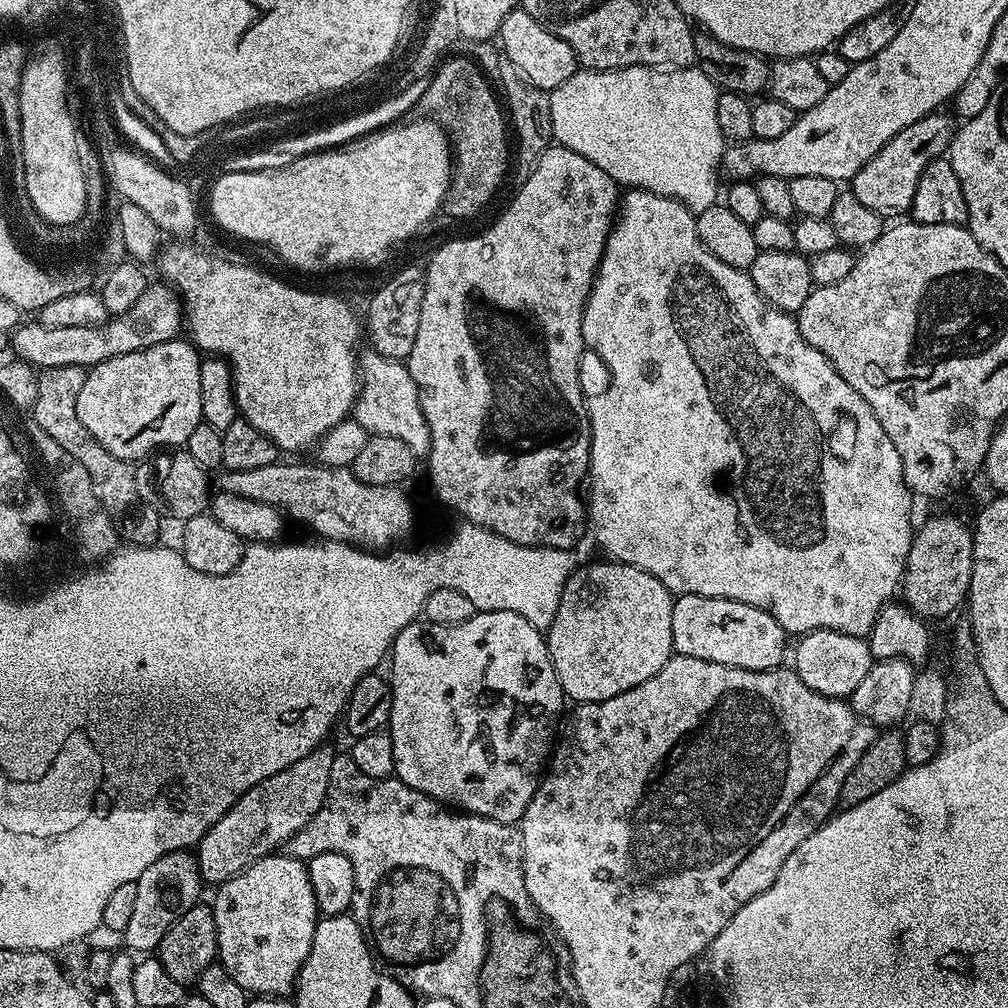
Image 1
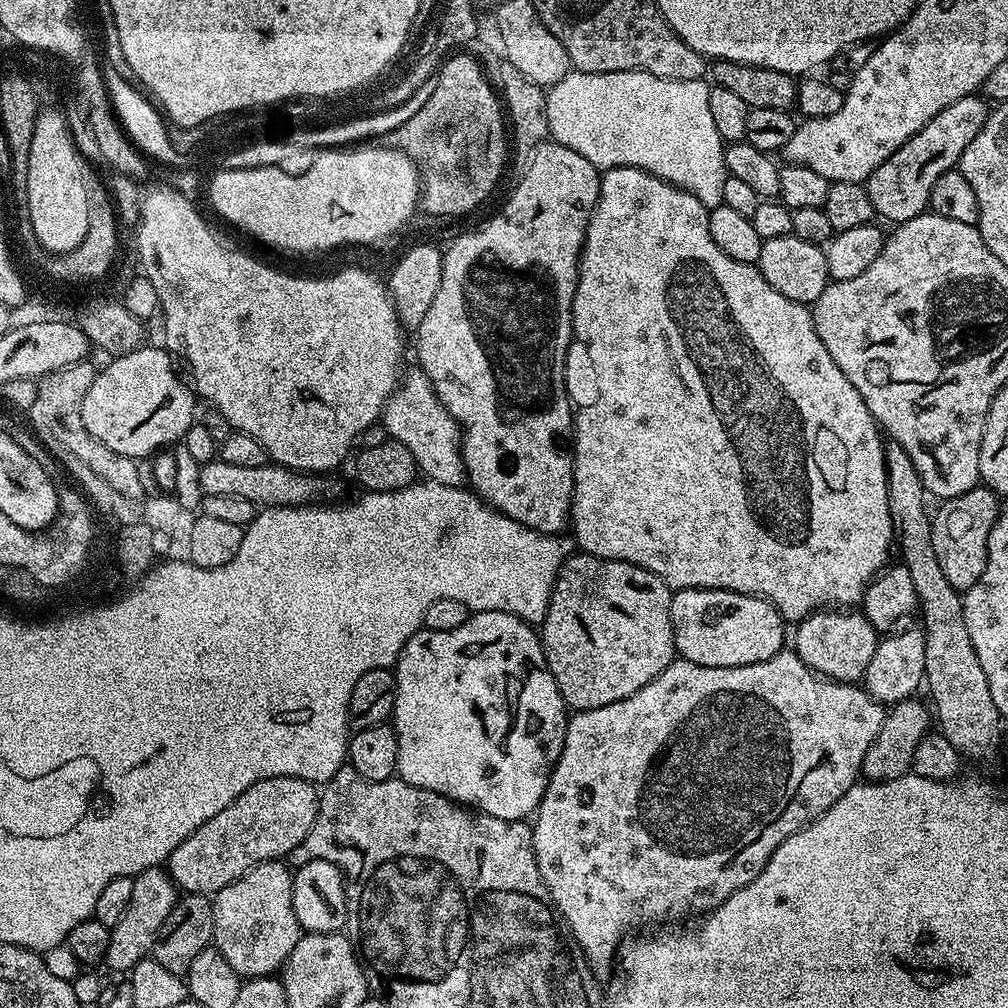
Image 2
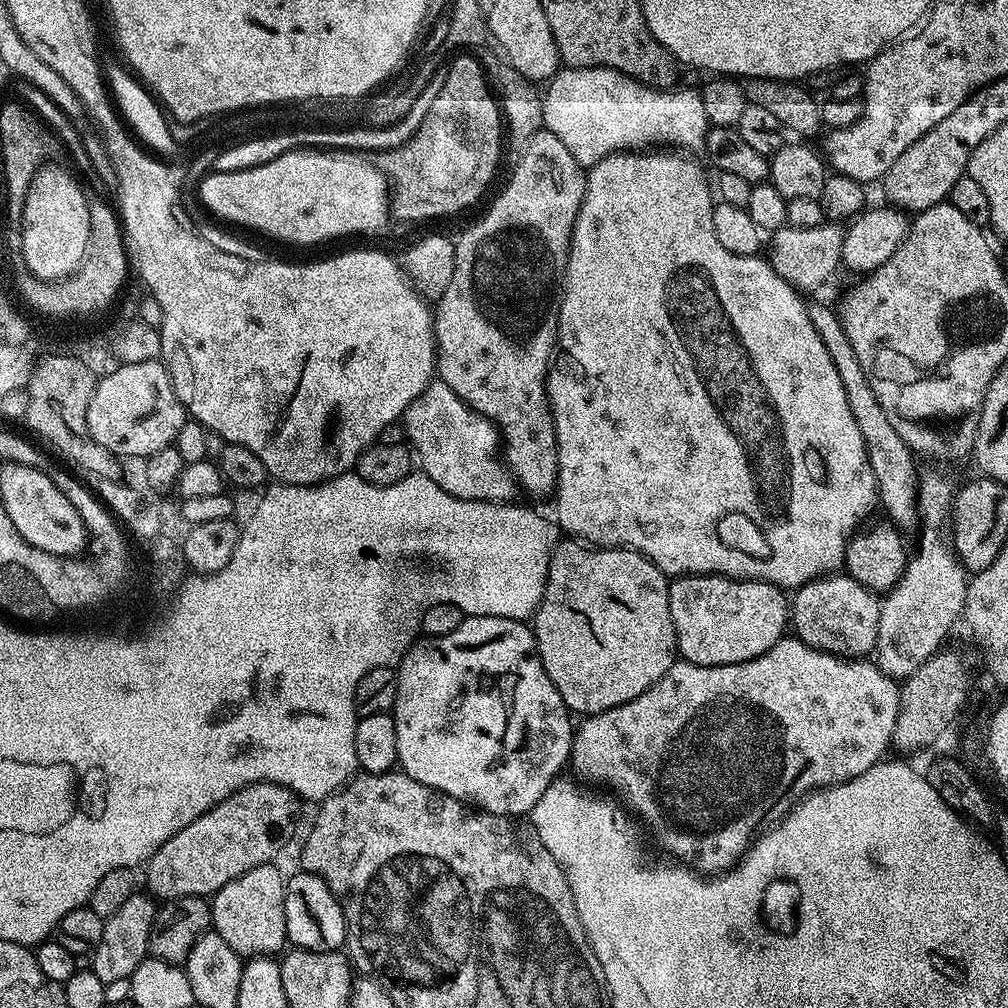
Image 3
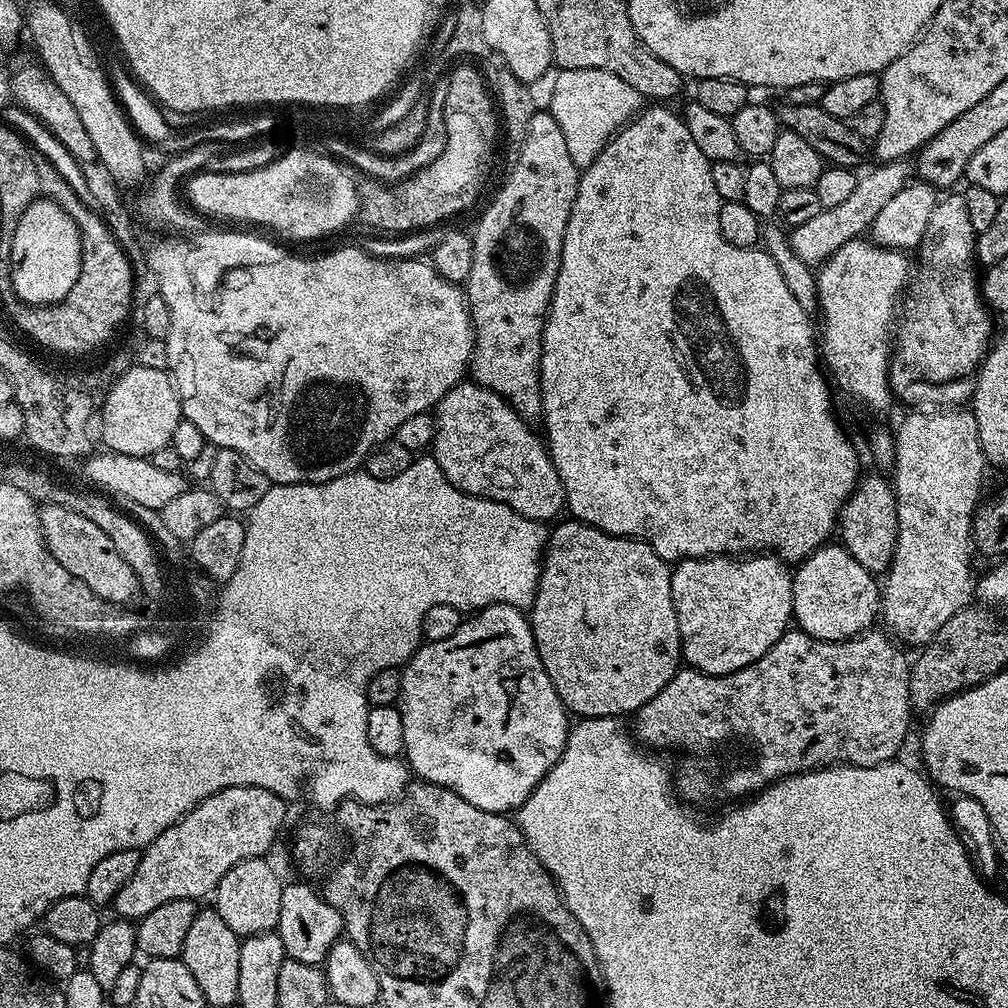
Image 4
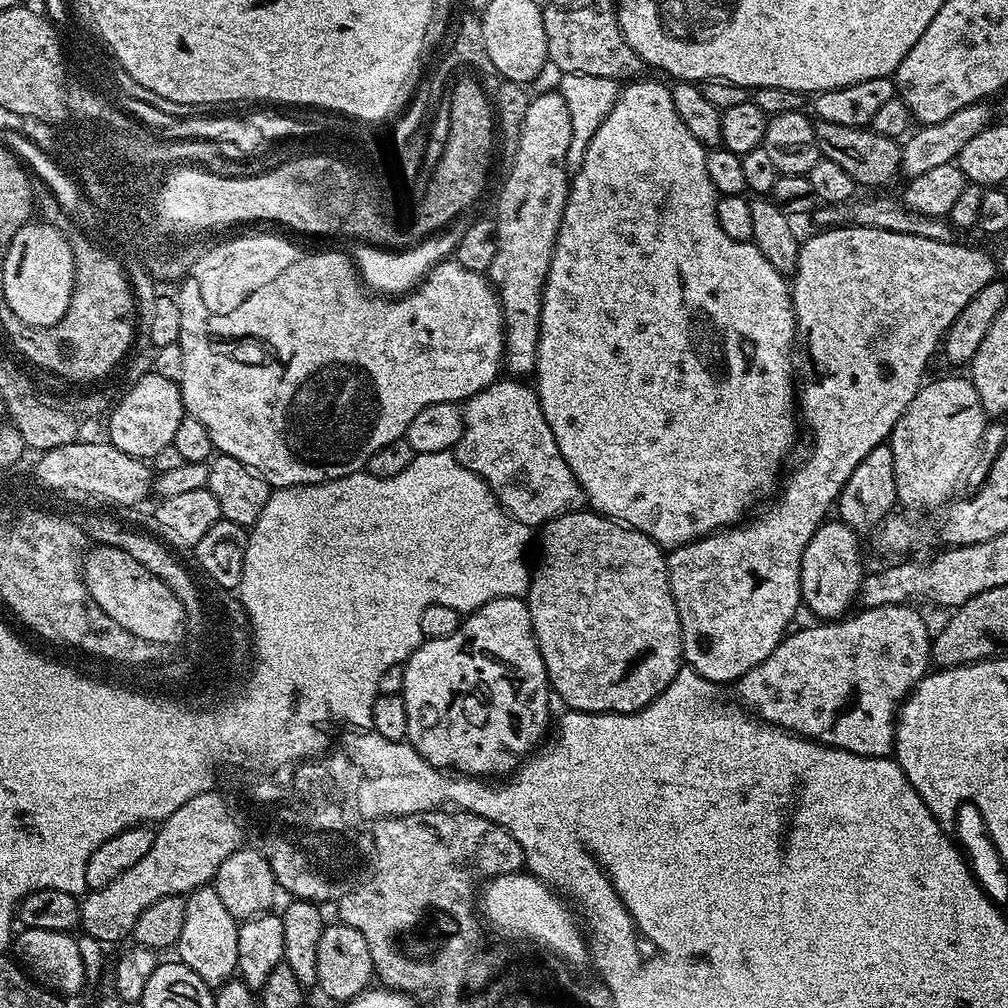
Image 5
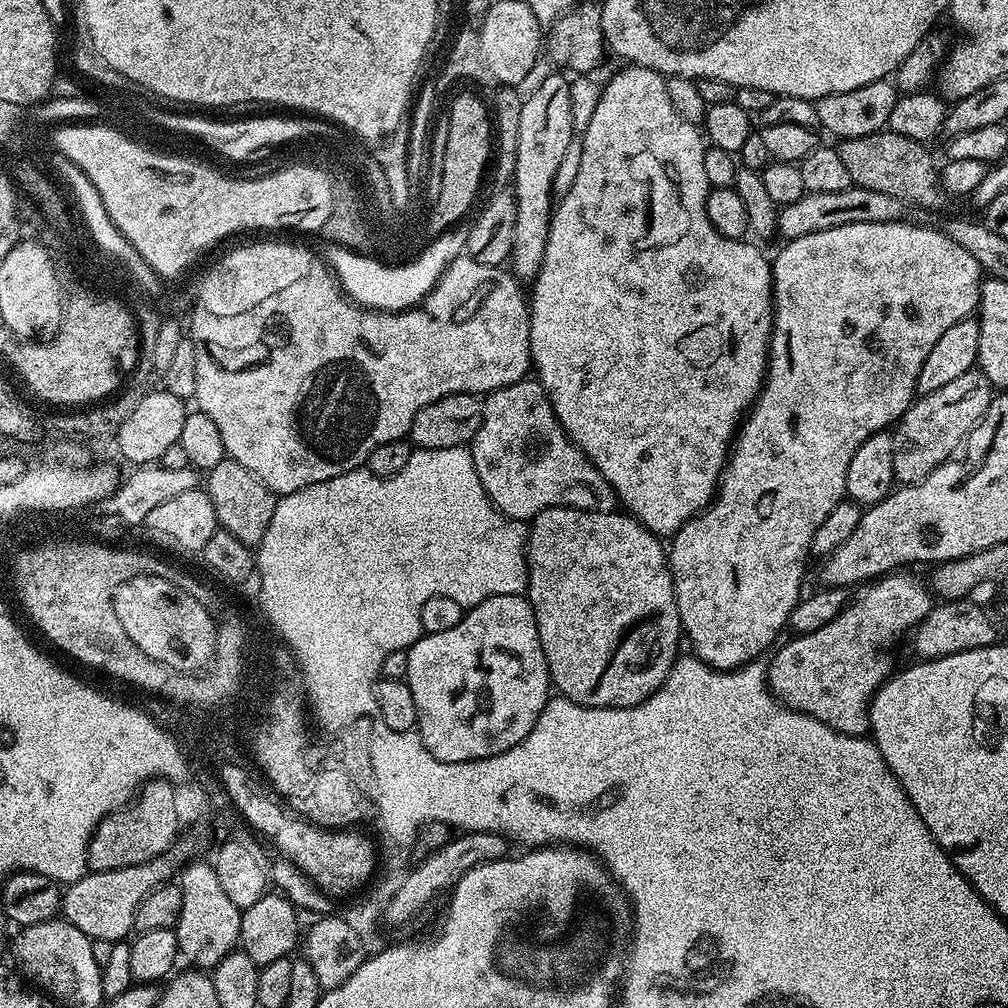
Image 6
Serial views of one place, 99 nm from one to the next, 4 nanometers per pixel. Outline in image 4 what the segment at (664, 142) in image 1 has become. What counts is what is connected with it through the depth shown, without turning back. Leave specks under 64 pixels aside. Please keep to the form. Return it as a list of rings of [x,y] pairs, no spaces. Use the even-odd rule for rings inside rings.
[[[562,68],[555,74],[550,111],[566,137],[566,154],[570,154],[570,162],[583,170],[594,162],[594,158],[598,158],[608,141],[641,111],[642,97],[634,86],[629,86],[618,78],[618,74],[610,74],[606,70]]]

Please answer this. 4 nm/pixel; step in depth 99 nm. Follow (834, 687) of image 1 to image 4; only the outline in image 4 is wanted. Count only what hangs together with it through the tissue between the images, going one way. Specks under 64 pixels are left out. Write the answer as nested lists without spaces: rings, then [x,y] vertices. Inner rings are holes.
[[[829,542],[823,544],[816,552],[812,552],[792,572],[792,620],[799,631],[805,632],[816,640],[853,640],[862,636],[873,627],[872,624],[882,612],[882,588],[877,577],[866,570],[866,566],[854,562],[854,558],[846,551],[843,544]]]

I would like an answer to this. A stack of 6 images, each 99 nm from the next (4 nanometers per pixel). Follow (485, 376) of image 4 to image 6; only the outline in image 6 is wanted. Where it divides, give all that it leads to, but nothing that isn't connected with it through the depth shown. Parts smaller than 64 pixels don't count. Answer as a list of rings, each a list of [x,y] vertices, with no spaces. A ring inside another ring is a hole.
[[[567,75],[548,76],[532,93],[524,96],[522,119],[518,121],[518,146],[512,168],[511,191],[516,198],[516,233],[510,268],[520,282],[536,279],[548,241],[554,211],[554,176],[562,158],[573,147],[574,129],[570,114],[570,80]]]

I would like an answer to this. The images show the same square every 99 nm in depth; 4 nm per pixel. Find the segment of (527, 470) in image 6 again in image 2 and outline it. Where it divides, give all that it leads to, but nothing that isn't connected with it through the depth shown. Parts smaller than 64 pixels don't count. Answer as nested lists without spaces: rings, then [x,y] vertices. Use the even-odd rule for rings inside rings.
[[[419,366],[413,367],[413,372],[403,373],[396,391],[384,403],[382,423],[391,439],[402,442],[402,446],[414,454],[417,469],[427,479],[437,480],[446,486],[465,483],[464,466],[460,458],[460,426],[452,419],[446,406],[442,406],[438,394],[434,394],[426,374]]]

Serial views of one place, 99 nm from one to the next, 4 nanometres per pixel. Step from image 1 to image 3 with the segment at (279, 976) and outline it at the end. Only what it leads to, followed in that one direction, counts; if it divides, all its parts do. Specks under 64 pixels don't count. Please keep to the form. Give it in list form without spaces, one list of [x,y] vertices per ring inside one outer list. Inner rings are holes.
[[[272,862],[246,870],[234,882],[226,882],[212,897],[212,928],[242,958],[272,956],[285,947],[286,910],[284,909],[284,885],[286,879]]]

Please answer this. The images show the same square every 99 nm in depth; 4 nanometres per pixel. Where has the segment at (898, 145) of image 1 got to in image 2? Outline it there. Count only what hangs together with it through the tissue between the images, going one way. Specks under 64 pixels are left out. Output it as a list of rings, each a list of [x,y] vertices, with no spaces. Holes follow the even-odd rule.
[[[973,94],[966,98],[958,98],[958,102],[950,102],[946,110],[934,114],[914,138],[910,138],[874,174],[870,174],[866,187],[870,202],[874,206],[876,216],[892,220],[893,225],[905,224],[910,218],[923,216],[928,208],[930,190],[934,190],[934,182],[942,178],[942,174],[953,171],[959,165],[966,146],[974,140],[974,134],[988,121],[990,104],[987,99]]]

